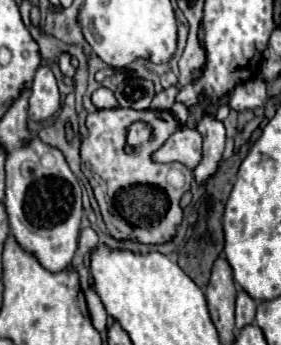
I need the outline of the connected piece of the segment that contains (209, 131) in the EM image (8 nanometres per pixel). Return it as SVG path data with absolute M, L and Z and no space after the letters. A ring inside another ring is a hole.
M205 114L197 130L203 136L203 160L193 170L193 174L195 174L195 182L203 186L219 168L225 148L225 128L219 120L213 118L213 114Z

